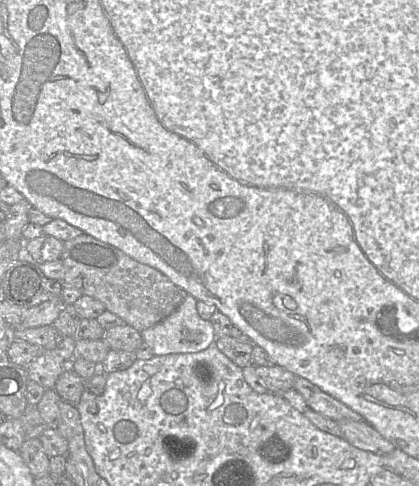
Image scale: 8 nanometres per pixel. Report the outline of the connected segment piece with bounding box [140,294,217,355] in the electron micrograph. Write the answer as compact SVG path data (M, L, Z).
M188 294L171 315L140 332L143 341L151 347L155 355L199 352L214 345L217 337L214 327L209 320L200 317L196 304L197 299Z

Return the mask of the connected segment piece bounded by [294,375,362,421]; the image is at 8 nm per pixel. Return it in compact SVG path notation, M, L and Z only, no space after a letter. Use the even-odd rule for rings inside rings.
M296 375L294 389L304 397L311 409L332 420L362 421L358 412L303 377Z

